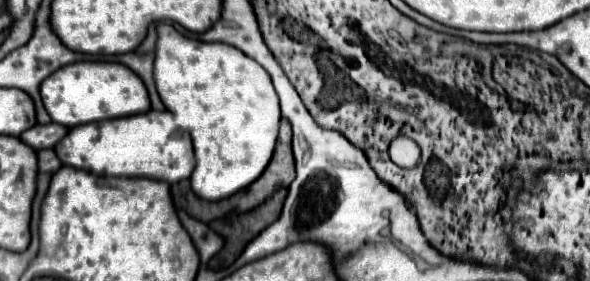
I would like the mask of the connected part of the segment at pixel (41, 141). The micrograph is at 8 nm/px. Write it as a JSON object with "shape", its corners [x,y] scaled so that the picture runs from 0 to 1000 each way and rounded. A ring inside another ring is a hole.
{"shape":[[[78,441],[78,448],[54,448],[47,456],[44,470],[34,477],[34,498],[44,505],[51,527],[58,534],[71,534],[71,527],[92,527],[105,491],[108,477],[115,470],[112,448],[98,448],[98,441]]]}

